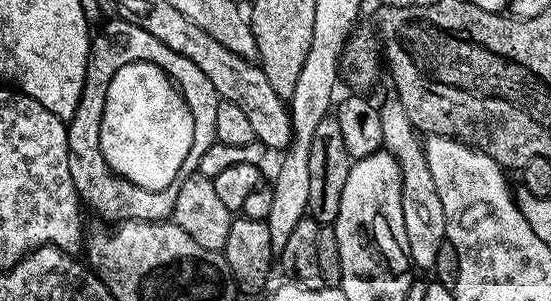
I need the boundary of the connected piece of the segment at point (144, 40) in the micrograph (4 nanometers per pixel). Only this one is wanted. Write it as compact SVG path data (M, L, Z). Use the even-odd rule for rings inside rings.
M123 19L105 20L96 30L91 38L88 50L86 79L82 87L82 99L78 99L78 111L74 111L74 115L66 123L68 127L70 179L76 188L76 196L80 198L87 208L89 205L98 216L105 217L105 219L100 218L105 222L167 221L171 218L174 211L174 202L178 200L180 182L187 179L191 173L198 173L200 171L203 153L217 141L216 113L218 111L218 103L222 98L218 95L218 91L214 91L214 83L210 83L210 75L206 75L206 71L200 70L194 62L186 59L186 55L178 55L178 51L173 51L171 47L166 47L166 43L161 43L155 35L150 35L150 31L144 31L142 27L134 27L134 23ZM139 61L148 61L151 65L156 65L160 68L167 77L171 77L172 84L180 90L180 94L182 94L184 101L188 104L194 119L194 139L190 143L190 151L187 153L186 159L183 160L182 167L178 170L176 181L160 191L148 191L143 187L135 186L128 179L119 177L106 163L106 159L102 155L102 147L100 146L100 138L105 136L106 133L106 114L104 108L106 107L106 91L110 91L110 79L114 79L114 75L118 75L118 71L122 71L122 67L126 67L130 63L138 63Z

